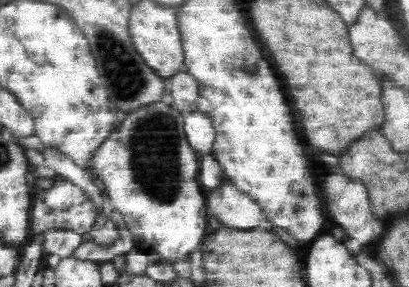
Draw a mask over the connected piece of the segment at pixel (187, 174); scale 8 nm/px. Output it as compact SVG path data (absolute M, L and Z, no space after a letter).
M158 101L127 115L120 126L96 149L92 159L100 185L106 189L114 211L122 214L136 247L146 254L158 253L160 262L174 265L176 261L199 249L200 242L208 234L208 215L206 193L198 180L198 154L188 143L182 117L170 107Z

